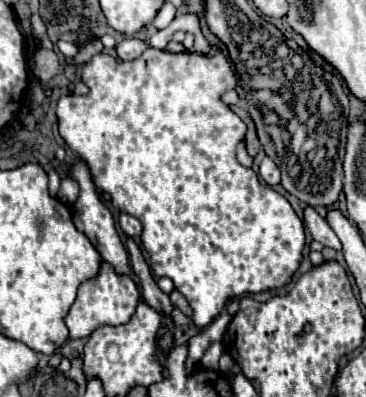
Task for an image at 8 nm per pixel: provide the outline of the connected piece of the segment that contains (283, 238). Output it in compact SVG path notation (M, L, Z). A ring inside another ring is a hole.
M147 48L137 60L131 60L131 62L123 62L123 60L113 58L109 54L97 54L84 67L82 81L89 87L87 96L69 94L69 96L61 96L61 100L58 100L56 115L59 121L59 134L71 146L71 150L83 162L89 164L95 186L101 188L103 192L111 194L113 206L119 208L121 212L127 212L127 214L131 214L131 216L141 220L141 224L143 224L141 244L143 244L143 248L149 254L153 274L157 278L167 276L167 278L173 280L175 288L191 304L193 320L195 320L197 328L209 326L231 298L239 298L243 294L263 292L263 290L279 290L279 288L283 288L285 284L291 282L293 274L299 270L301 260L303 260L303 248L305 248L303 220L295 214L295 210L291 208L291 204L287 202L285 196L275 192L271 186L263 184L259 180L259 176L255 180L255 172L251 168L241 166L237 162L237 158L235 158L237 142L241 142L245 138L247 126L235 112L231 112L229 106L225 106L221 102L221 94L225 90L231 90L231 88L237 86L237 80L235 80L235 74L231 70L231 64L229 64L229 60L225 58L225 54L221 50L217 50L211 56L199 56L199 54L191 54L191 52L171 54L171 52L165 52L165 50Z

